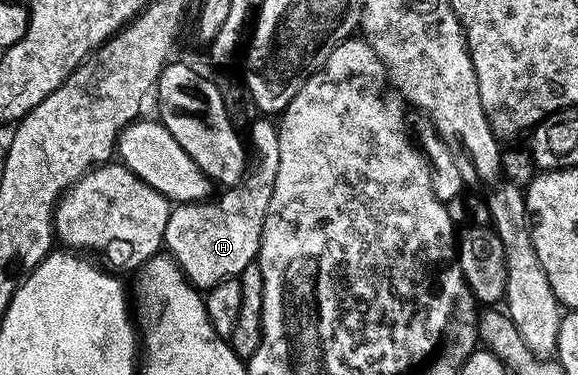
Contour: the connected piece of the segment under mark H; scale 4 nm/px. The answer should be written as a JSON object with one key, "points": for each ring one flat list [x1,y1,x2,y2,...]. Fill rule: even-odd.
{"points":[[242,185,234,189,221,205,215,199,204,201,184,201,175,204,168,215,168,227,164,227,164,249,177,261,185,280,195,289,205,291,216,283,227,281,229,277,241,278,242,272,248,266,255,264,258,252,262,246,262,232,266,226,266,217,270,214,271,186]]}

